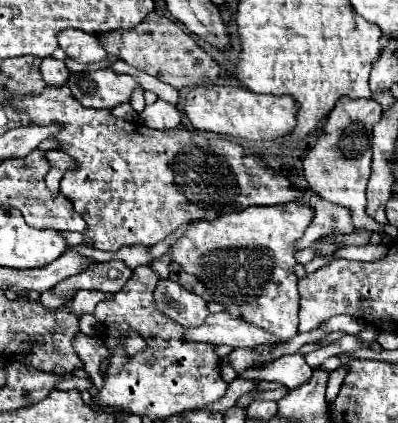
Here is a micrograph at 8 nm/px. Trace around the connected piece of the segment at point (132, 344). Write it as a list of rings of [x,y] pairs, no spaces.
[[[129,332],[127,340],[125,340],[125,350],[127,350],[127,354],[137,354],[137,352],[145,350],[145,340],[137,332]]]

